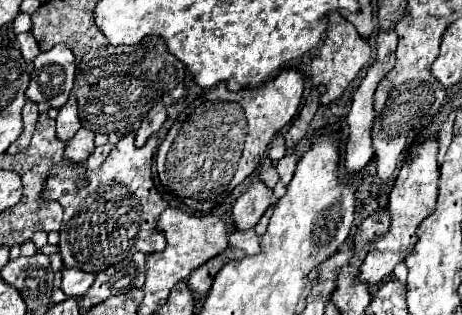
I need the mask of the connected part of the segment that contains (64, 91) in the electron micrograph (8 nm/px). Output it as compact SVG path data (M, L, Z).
M65 45L41 51L33 61L27 97L35 103L61 109L71 93L75 79L75 57Z

